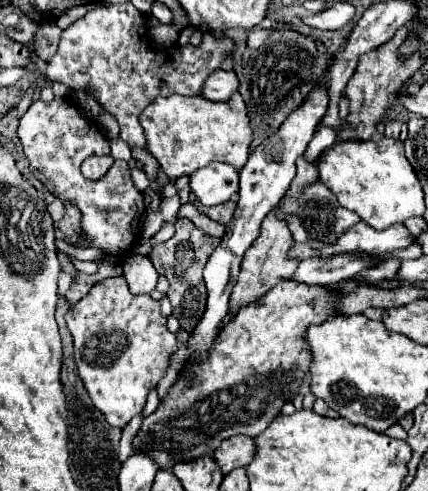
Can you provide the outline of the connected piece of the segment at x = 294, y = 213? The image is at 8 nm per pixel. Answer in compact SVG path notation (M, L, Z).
M320 181L308 185L300 199L286 199L280 207L280 215L288 221L294 239L298 243L310 243L310 247L328 247L334 243L334 239L338 239L338 235L342 235L342 231L346 231L346 227L354 227L354 223L360 221L358 215L350 209L344 209L334 199L334 193Z

